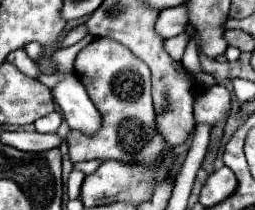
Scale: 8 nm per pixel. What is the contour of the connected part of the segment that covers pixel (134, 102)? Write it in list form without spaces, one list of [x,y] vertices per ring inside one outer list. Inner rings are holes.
[[[103,37],[95,39],[79,51],[75,59],[75,73],[85,85],[93,105],[101,113],[101,129],[93,137],[71,129],[65,139],[69,147],[69,159],[73,163],[113,159],[145,167],[157,167],[171,147],[167,145],[167,141],[163,141],[161,133],[157,133],[149,67],[125,45]]]

